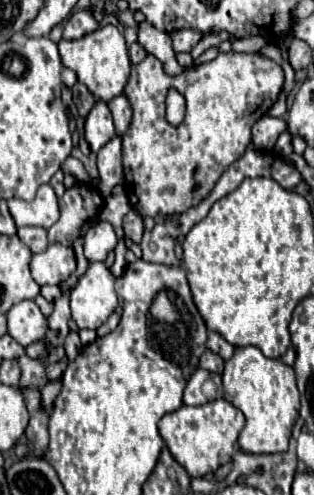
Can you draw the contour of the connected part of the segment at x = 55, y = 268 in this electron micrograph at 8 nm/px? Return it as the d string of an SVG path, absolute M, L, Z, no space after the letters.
M54 243L46 251L38 253L30 261L32 277L38 285L58 285L76 269L74 249Z

